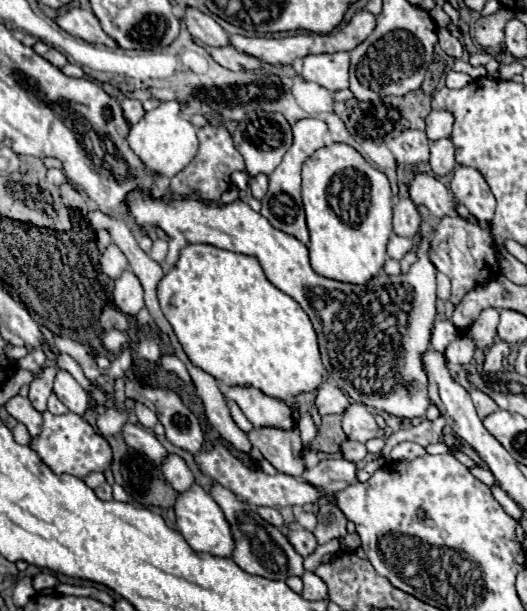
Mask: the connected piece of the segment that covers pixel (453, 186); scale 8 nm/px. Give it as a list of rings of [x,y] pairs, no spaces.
[[[456,166],[450,180],[450,190],[478,220],[492,220],[496,200],[488,182],[476,168]]]

